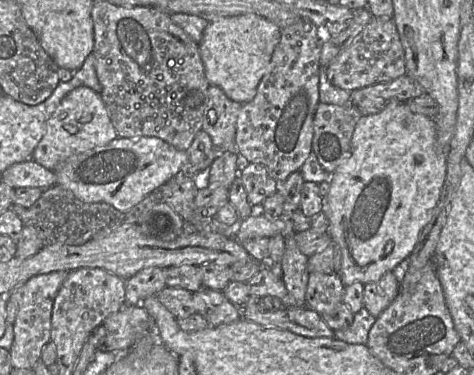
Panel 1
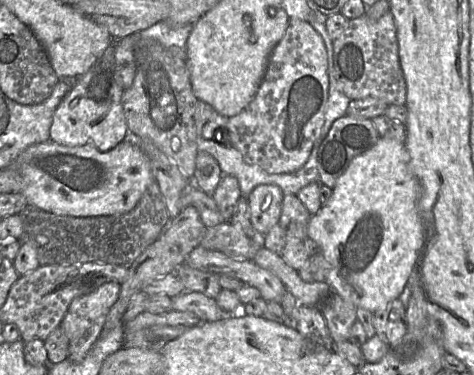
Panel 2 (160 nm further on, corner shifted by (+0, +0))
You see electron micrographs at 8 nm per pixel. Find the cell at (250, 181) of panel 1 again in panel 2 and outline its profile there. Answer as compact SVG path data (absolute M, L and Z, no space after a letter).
M262 184L248 197L251 221L259 236L264 236L280 221L284 194L276 185Z

